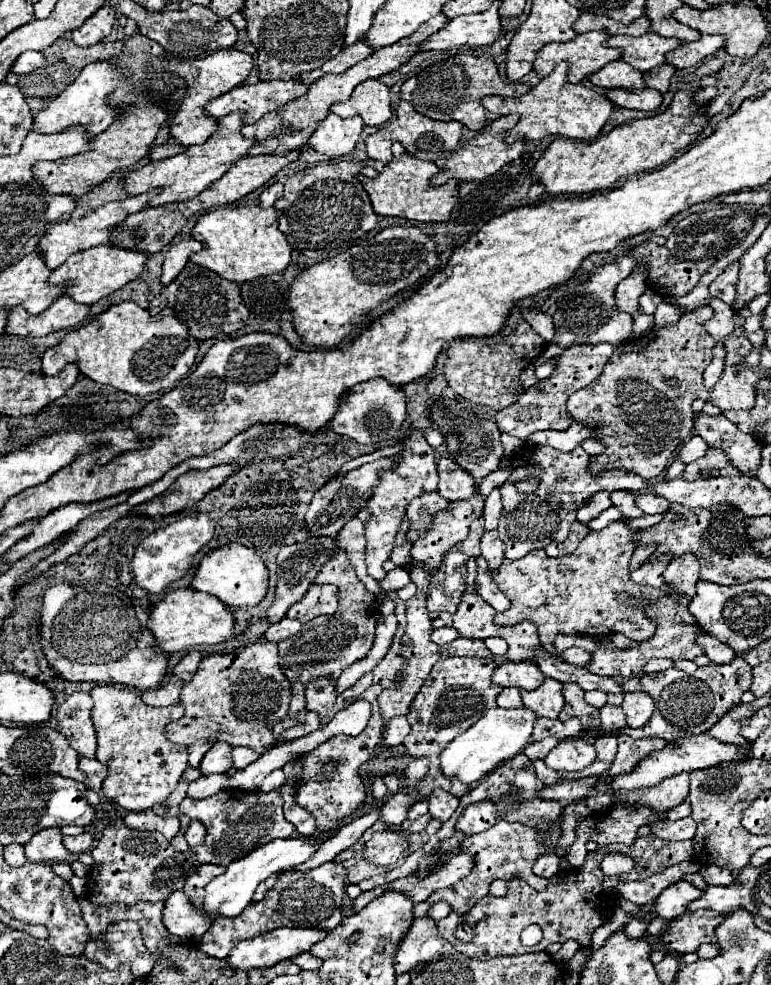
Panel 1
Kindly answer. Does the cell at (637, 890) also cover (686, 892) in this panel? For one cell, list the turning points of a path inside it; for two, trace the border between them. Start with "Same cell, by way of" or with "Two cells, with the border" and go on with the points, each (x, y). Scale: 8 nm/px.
Two cells, with the border (644, 910), (651, 906), (662, 891), (671, 887), (674, 883), (683, 880)

